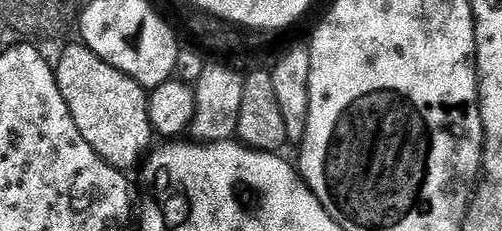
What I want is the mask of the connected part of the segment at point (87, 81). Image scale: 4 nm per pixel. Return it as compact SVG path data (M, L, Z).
M79 41L64 47L58 61L55 61L54 68L58 88L61 89L61 95L65 98L65 103L69 105L70 115L73 117L77 129L80 130L81 137L93 146L94 151L107 164L113 165L118 171L125 173L135 165L137 167L140 164L142 155L150 150L152 146L151 139L154 140L155 137L149 121L148 92L146 88L133 81L127 74L113 69L103 58L97 57L91 49Z

